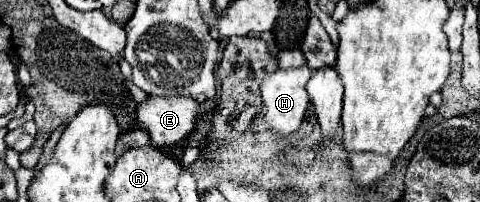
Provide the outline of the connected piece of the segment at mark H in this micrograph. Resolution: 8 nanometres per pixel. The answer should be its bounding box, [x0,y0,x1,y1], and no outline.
[260,68,310,138]

